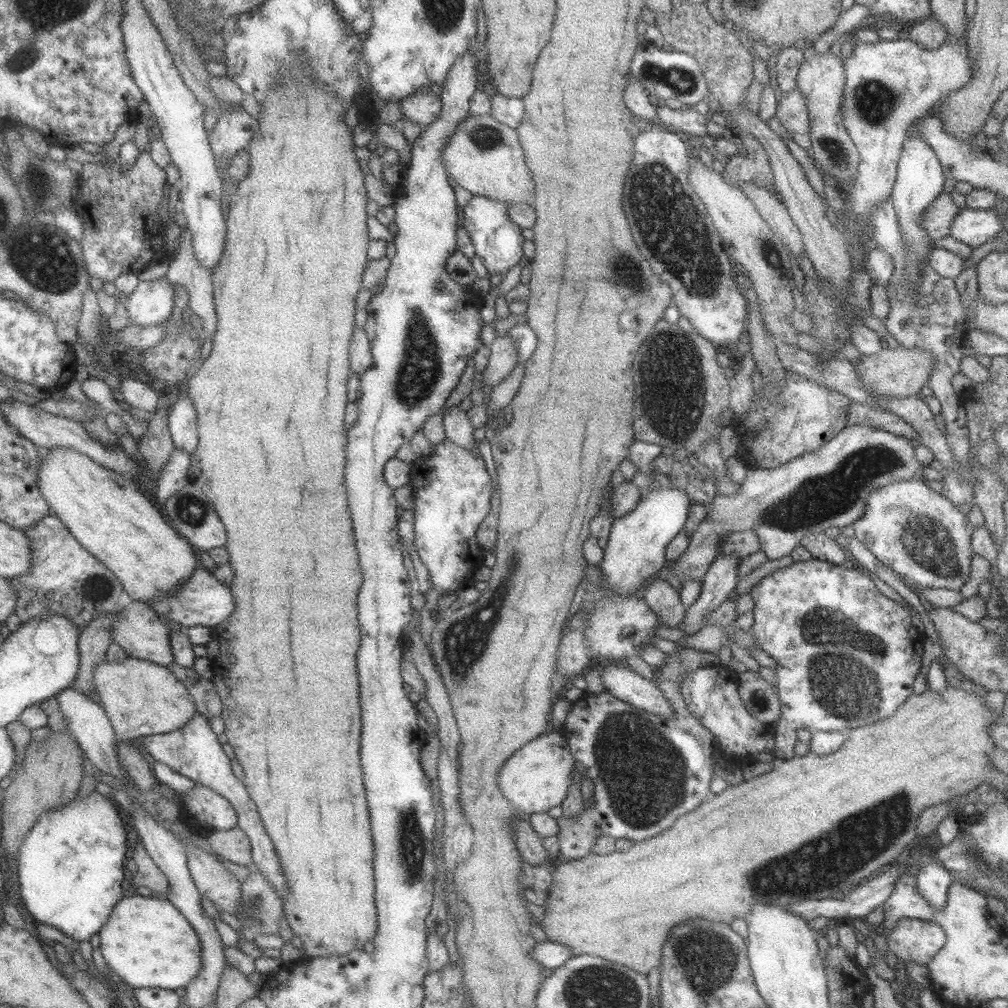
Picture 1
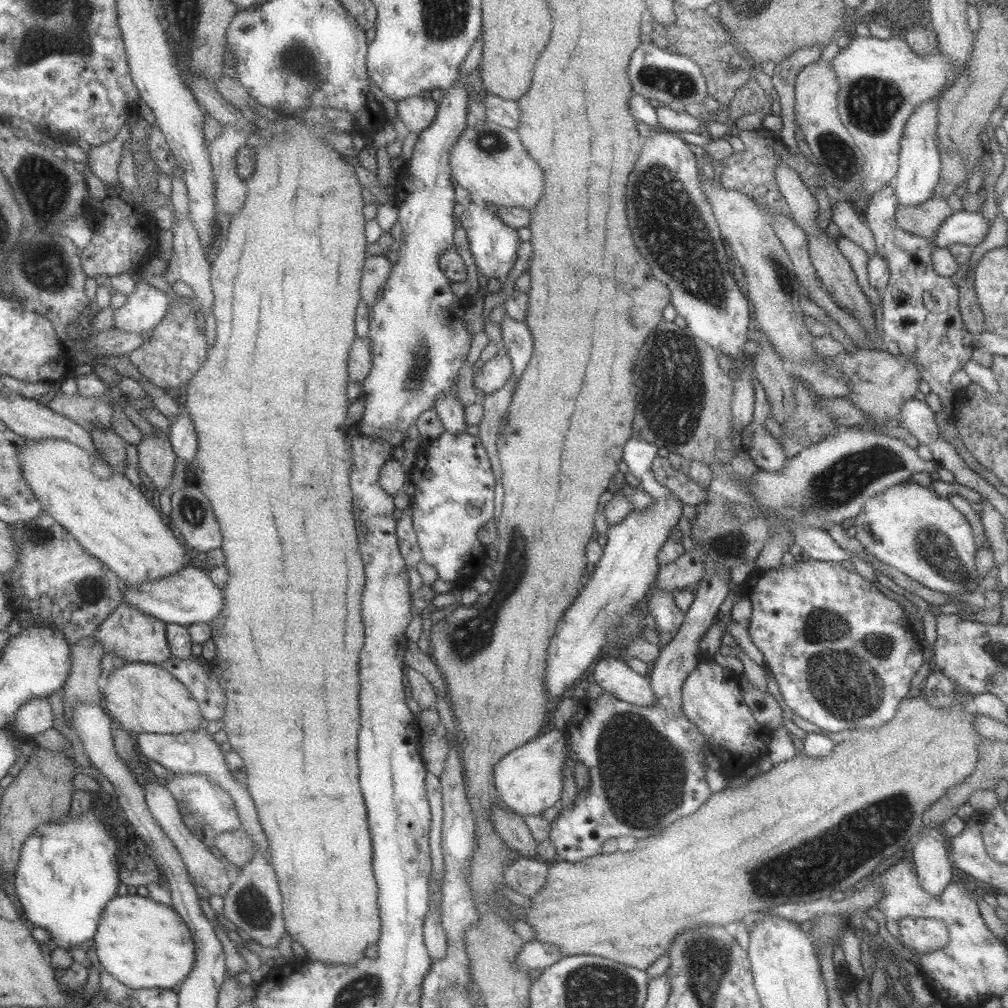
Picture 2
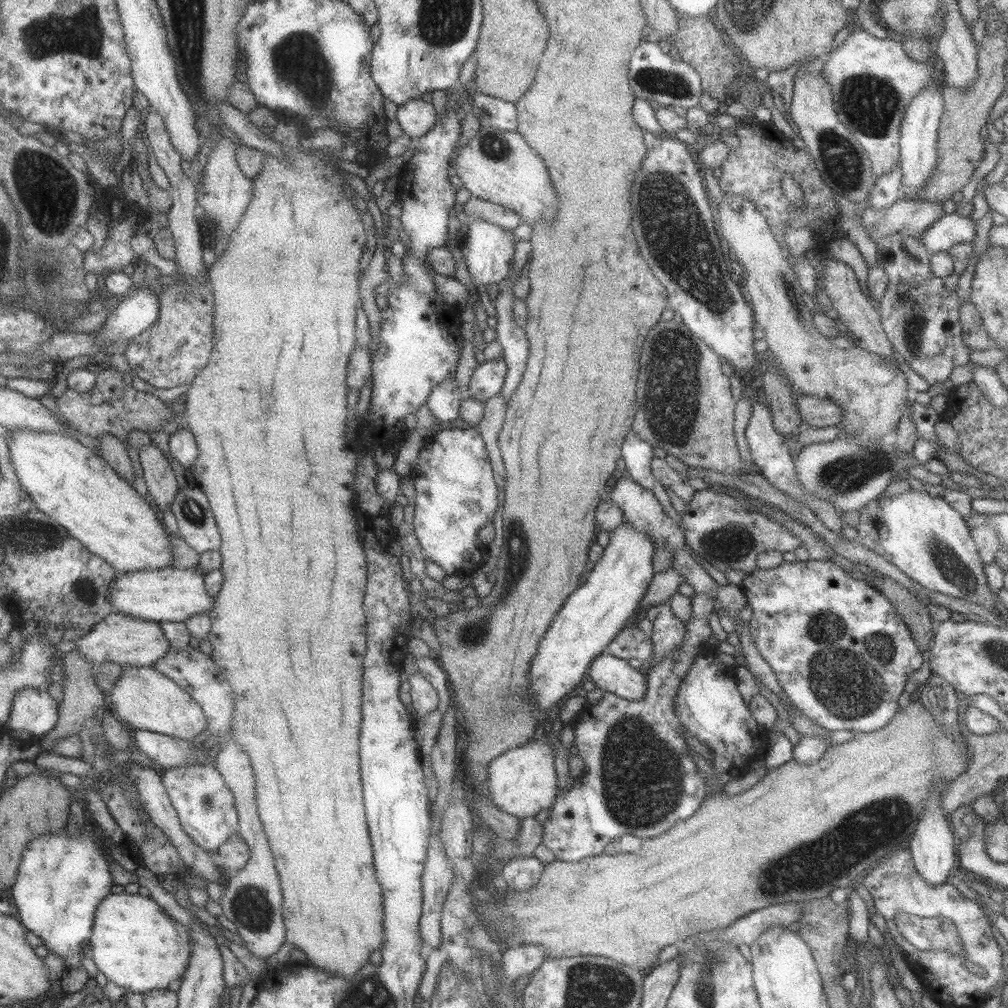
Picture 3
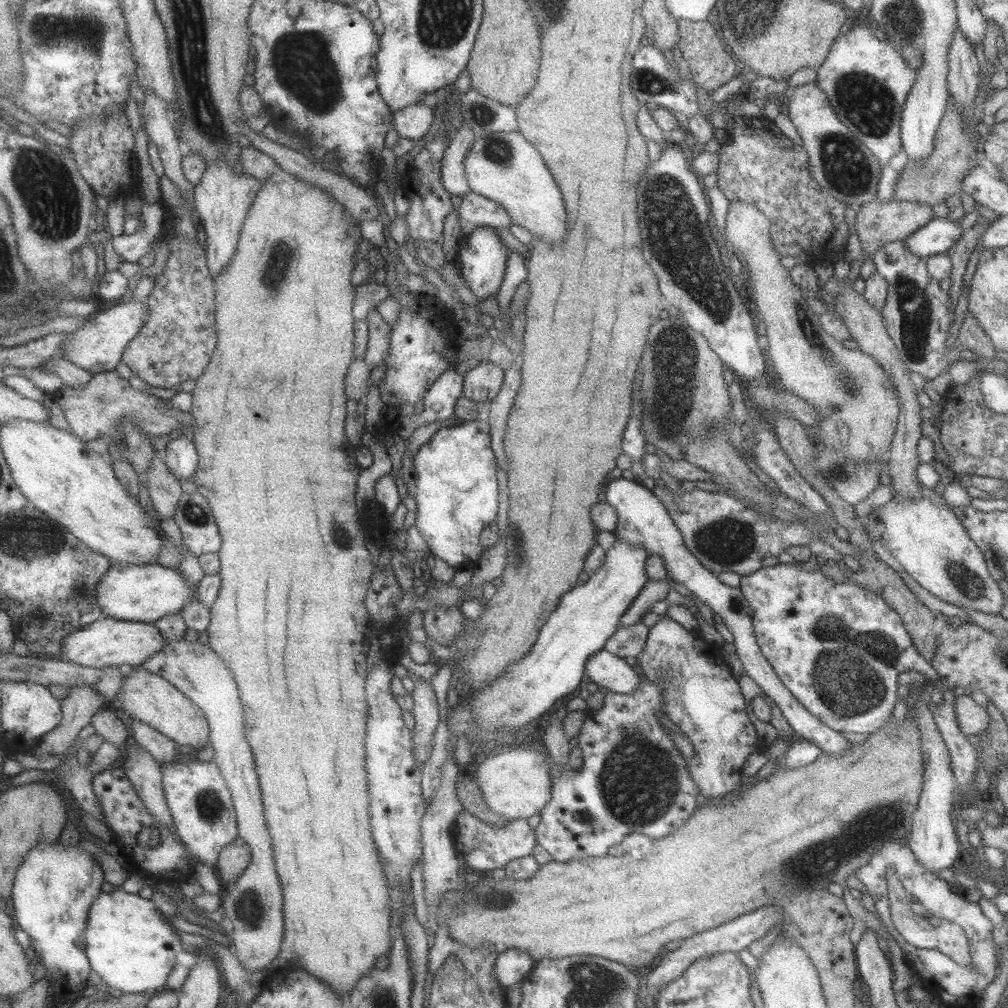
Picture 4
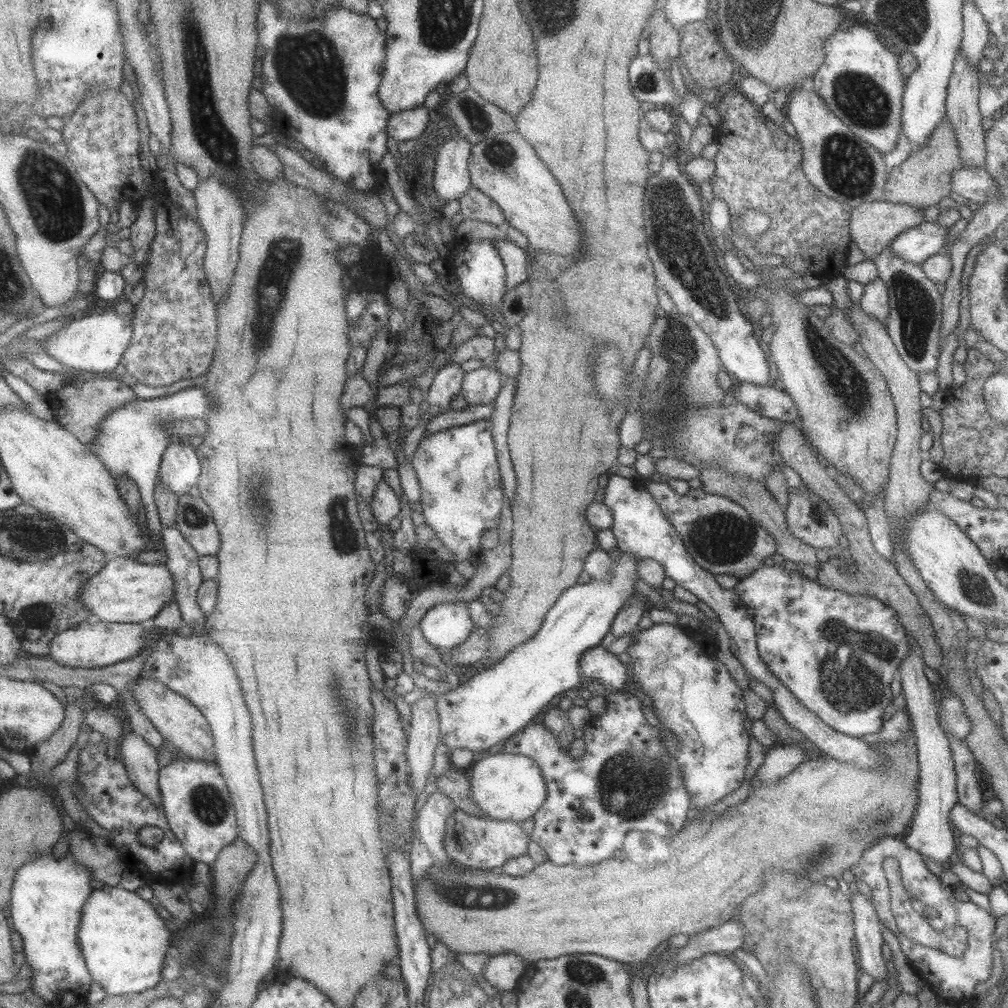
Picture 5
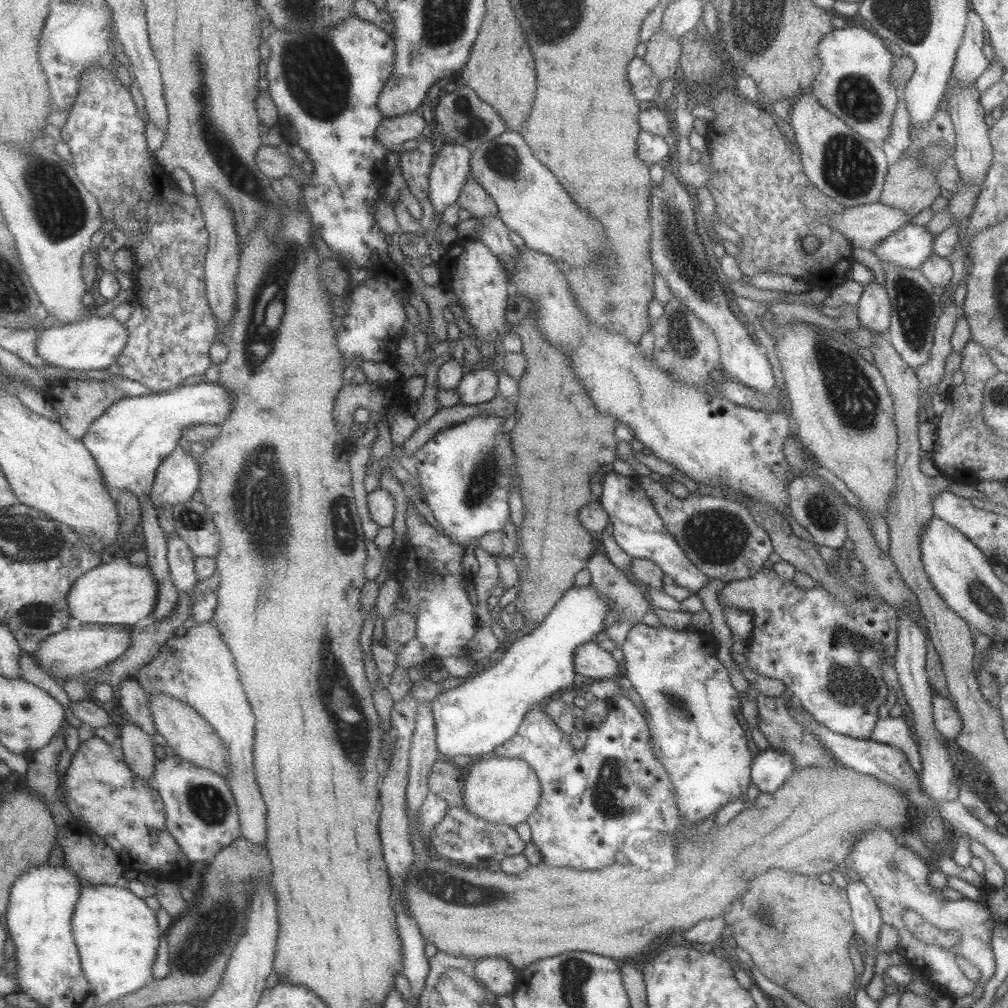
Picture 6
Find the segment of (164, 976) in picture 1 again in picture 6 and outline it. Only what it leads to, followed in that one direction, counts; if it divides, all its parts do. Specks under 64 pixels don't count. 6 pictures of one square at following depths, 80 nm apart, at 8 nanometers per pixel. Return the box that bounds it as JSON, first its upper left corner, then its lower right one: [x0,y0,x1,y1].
[72,884,157,1006]

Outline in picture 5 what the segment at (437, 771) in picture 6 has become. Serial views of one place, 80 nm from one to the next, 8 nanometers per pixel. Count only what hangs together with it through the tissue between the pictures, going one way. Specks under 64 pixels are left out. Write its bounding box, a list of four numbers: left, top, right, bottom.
[435,768,487,817]

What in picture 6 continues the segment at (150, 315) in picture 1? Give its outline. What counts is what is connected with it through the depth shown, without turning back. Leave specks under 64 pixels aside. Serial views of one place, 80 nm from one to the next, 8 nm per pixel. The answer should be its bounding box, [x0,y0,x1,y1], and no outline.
[37,314,128,371]

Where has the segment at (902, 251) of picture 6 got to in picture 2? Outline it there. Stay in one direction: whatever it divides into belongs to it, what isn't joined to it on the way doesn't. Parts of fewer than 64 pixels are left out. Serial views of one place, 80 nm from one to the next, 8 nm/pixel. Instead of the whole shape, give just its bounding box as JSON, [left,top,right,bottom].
[931,212,989,248]

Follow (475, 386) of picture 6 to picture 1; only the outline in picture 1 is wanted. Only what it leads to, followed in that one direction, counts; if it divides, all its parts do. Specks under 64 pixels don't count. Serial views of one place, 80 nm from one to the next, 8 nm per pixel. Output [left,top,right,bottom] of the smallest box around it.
[480,335,517,386]

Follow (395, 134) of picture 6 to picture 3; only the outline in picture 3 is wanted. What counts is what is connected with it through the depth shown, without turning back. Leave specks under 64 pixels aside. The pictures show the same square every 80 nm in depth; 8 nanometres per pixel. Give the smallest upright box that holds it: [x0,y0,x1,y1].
[396,99,436,140]

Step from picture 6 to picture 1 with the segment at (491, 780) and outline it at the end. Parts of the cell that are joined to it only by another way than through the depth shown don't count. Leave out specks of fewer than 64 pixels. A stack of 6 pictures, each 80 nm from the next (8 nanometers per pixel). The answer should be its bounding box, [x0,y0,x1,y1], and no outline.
[496,731,574,816]

